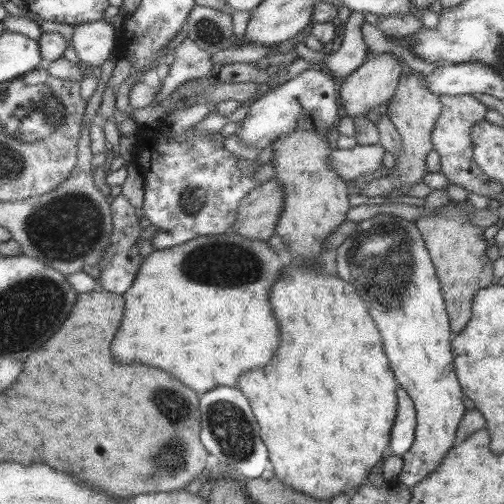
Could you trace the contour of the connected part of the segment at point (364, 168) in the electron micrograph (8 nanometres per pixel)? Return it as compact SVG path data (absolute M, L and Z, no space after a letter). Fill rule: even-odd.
M359 144L347 150L338 148L330 152L330 163L344 181L359 180L364 174L378 175L383 152L384 148L379 144Z

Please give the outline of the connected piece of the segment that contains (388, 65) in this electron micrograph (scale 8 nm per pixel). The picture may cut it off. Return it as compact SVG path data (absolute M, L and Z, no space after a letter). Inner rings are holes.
M389 53L377 54L373 59L366 59L361 66L345 78L339 88L338 98L347 116L363 116L368 110L376 111L378 106L388 102L402 74L401 66L398 65L399 61L397 57Z

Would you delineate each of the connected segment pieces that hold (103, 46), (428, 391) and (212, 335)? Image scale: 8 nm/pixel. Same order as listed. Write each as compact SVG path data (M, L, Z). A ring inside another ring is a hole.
M104 20L75 25L69 54L85 64L99 67L114 49L117 32Z
M379 213L370 216L370 219L360 220L355 223L343 246L339 248L336 256L335 268L337 278L345 280L347 284L357 286L359 296L367 304L369 316L373 318L381 340L383 350L388 358L388 364L395 374L395 380L409 396L416 410L416 425L414 428L414 441L409 450L401 456L402 467L396 481L411 488L420 483L440 462L444 454L454 446L454 434L466 411L461 404L463 392L461 392L450 351L450 340L453 334L449 328L447 312L445 312L444 300L435 269L425 248L422 234L418 231L414 222L406 215L399 217L393 213ZM381 300L389 300L387 306L381 304Z
M232 229L218 235L190 238L183 244L151 252L150 255L143 258L141 266L139 266L139 270L137 270L137 274L133 278L133 283L122 295L123 302L125 302L125 312L123 312L121 326L119 326L119 330L117 330L117 334L113 336L113 342L111 342L113 360L117 360L119 364L139 362L139 364L161 368L161 370L169 372L173 378L177 378L181 384L187 382L187 388L191 388L195 392L204 393L211 390L211 388L215 388L215 386L231 386L233 388L241 372L245 372L249 368L265 366L265 362L269 362L273 358L273 352L275 352L275 348L279 344L279 338L275 338L277 322L275 322L275 318L271 314L267 296L269 296L271 284L275 284L275 280L279 280L281 269L283 269L283 265L279 263L277 253L266 241L249 240L239 236Z

